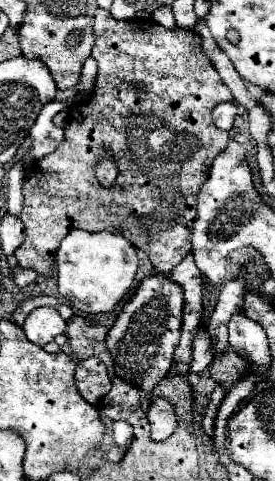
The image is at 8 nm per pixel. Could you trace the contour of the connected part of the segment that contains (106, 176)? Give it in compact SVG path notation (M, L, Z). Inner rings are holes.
M111 159L99 163L97 167L97 181L101 183L101 187L111 187L115 183L115 177L117 177L117 167Z

